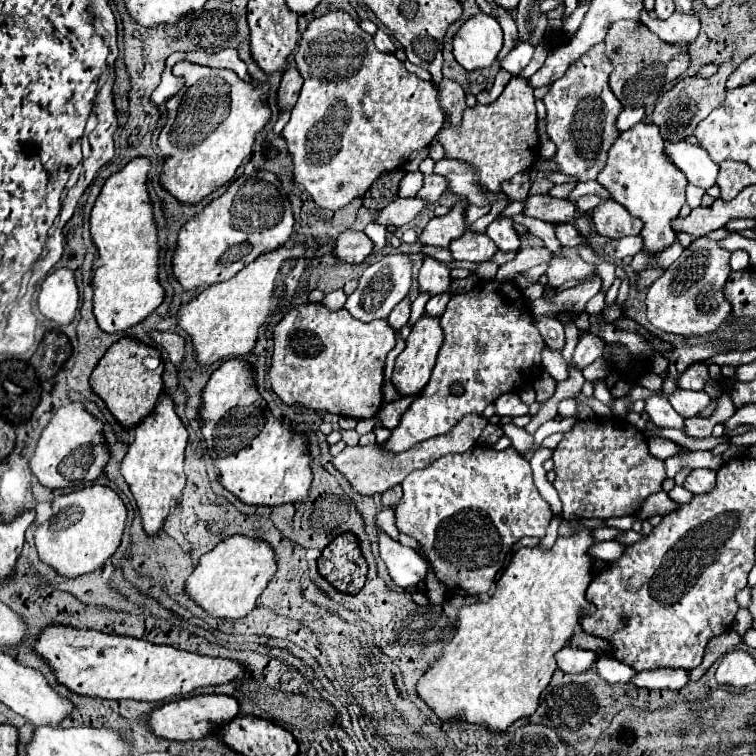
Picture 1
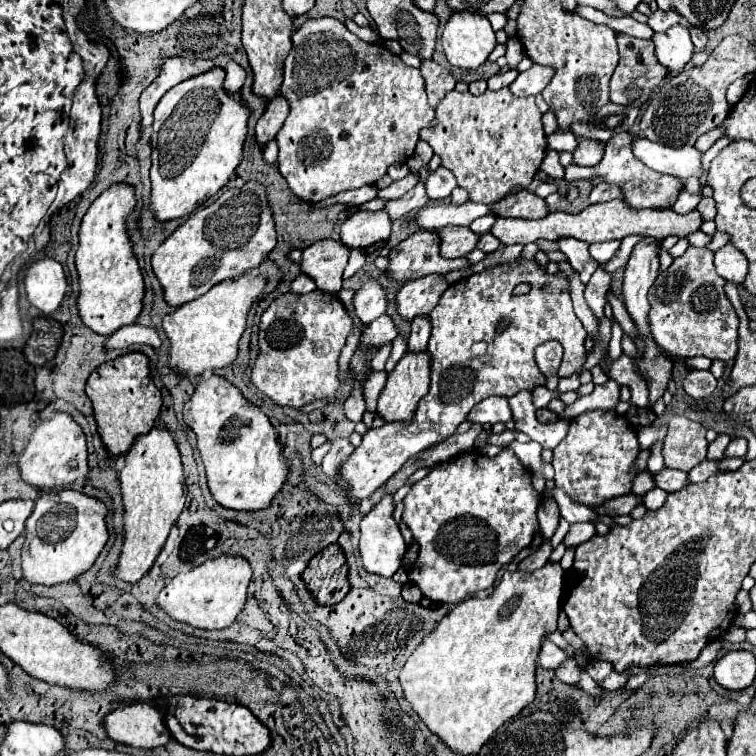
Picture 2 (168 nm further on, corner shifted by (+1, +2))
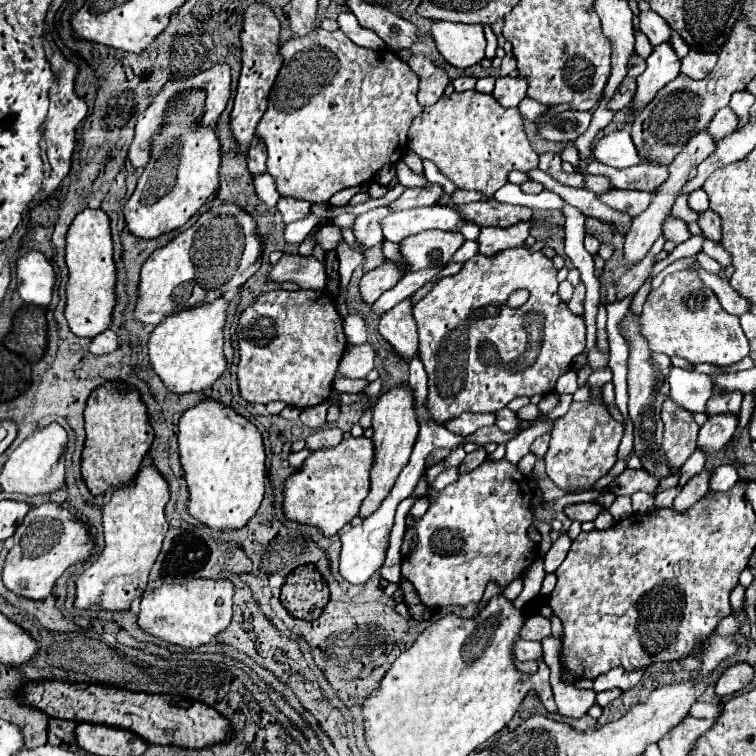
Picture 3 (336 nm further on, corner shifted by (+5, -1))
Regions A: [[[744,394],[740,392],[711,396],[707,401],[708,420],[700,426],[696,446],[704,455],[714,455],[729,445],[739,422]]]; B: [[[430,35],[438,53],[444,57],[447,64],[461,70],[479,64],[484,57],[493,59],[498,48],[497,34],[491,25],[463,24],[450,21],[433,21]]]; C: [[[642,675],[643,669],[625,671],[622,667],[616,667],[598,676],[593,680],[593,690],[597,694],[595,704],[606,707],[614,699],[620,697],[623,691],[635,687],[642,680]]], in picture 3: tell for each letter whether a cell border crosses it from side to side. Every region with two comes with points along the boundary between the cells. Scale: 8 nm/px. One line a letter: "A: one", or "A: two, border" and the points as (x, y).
A: two, border (709, 416), (718, 413), (731, 413), (738, 416)
B: two, border (483, 26), (483, 36), (486, 41), (483, 50), (485, 56)
C: two, border (622, 691), (614, 687), (596, 693)

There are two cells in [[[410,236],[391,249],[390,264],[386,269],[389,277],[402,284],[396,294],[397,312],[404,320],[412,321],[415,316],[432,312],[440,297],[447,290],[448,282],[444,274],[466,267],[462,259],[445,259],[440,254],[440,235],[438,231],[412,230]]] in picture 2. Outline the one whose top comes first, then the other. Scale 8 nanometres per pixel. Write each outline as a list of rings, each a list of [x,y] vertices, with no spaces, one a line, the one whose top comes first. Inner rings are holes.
[[[412,230],[410,236],[401,241],[391,249],[390,264],[386,269],[389,277],[399,283],[411,279],[420,279],[421,276],[429,274],[448,274],[466,267],[467,264],[462,259],[445,259],[440,254],[440,235],[438,231]]]
[[[429,274],[421,276],[420,279],[403,282],[395,296],[400,316],[404,320],[412,321],[415,316],[432,312],[442,294],[450,286],[444,277],[440,274]]]

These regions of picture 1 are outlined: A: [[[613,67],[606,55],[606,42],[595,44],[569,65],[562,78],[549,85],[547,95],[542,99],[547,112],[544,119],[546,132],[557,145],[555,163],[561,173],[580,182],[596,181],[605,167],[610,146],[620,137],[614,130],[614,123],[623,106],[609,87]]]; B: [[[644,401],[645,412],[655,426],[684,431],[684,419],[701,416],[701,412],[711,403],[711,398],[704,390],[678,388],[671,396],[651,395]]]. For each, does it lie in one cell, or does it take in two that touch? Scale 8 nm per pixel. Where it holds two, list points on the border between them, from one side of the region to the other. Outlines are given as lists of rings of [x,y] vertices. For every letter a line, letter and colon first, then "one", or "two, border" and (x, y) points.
A: one
B: two, border (666, 397), (670, 405), (683, 419)

